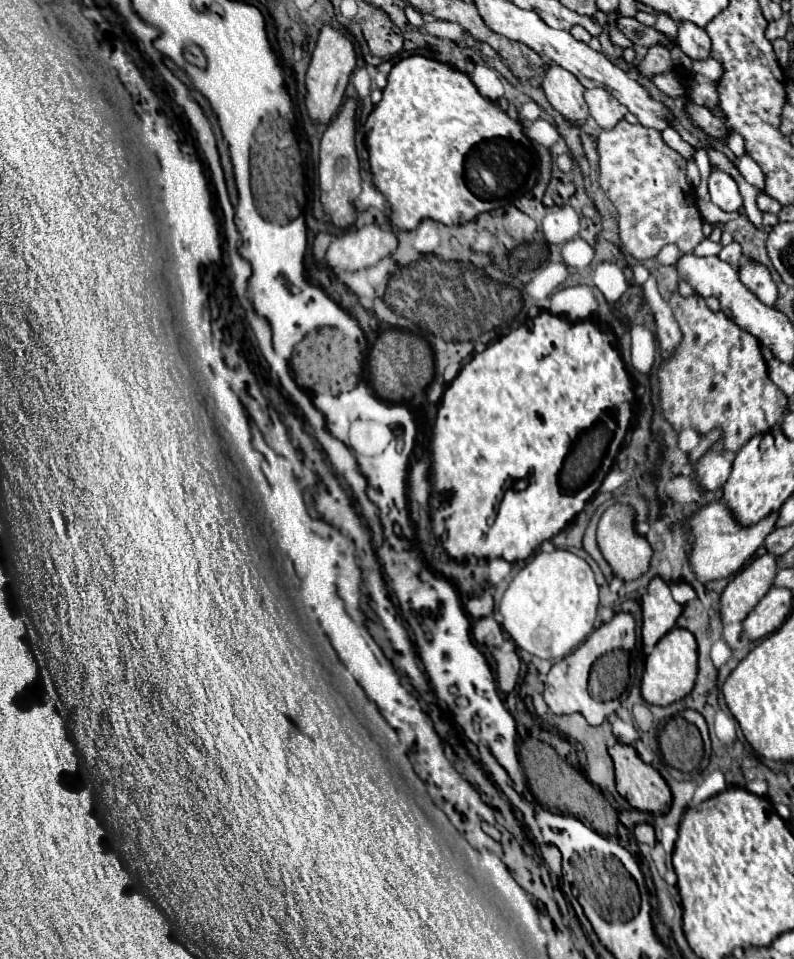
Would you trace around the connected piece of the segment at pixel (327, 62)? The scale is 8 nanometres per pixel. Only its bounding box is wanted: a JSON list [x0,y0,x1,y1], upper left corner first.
[305,26,355,124]

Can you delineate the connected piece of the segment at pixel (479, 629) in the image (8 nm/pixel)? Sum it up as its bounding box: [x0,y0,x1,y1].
[473,618,505,648]

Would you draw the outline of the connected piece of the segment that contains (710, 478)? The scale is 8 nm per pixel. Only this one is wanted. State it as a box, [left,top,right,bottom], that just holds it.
[697,452,731,490]

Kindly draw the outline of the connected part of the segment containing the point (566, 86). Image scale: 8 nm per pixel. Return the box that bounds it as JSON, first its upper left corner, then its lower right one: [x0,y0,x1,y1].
[541,64,589,126]

